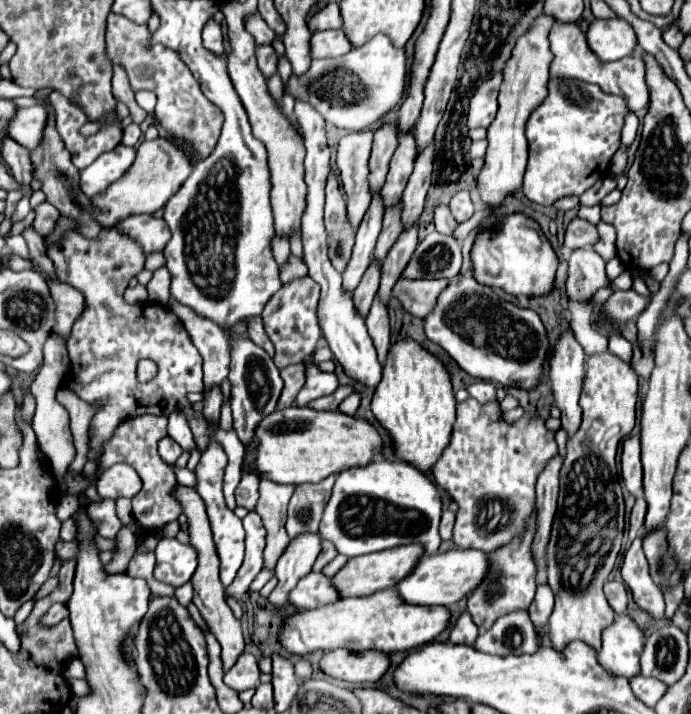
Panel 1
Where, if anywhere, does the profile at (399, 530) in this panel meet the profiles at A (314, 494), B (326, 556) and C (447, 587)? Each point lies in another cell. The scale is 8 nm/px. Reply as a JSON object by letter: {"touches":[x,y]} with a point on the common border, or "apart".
{"A":{"touches":[325,503]},"B":{"touches":[332,543]},"C":{"touches":[430,554]}}

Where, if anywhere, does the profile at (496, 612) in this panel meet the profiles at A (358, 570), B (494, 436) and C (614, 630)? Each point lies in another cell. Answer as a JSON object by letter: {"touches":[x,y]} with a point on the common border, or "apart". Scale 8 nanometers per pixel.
{"A":"apart","B":{"touches":[513,538]},"C":"apart"}

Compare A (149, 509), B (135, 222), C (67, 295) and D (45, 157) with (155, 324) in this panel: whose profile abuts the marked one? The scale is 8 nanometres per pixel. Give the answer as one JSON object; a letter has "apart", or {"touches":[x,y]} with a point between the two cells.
{"A":{"touches":[112,436]},"B":{"touches":[132,238]},"C":{"touches":[84,301]},"D":{"touches":[88,237]}}

